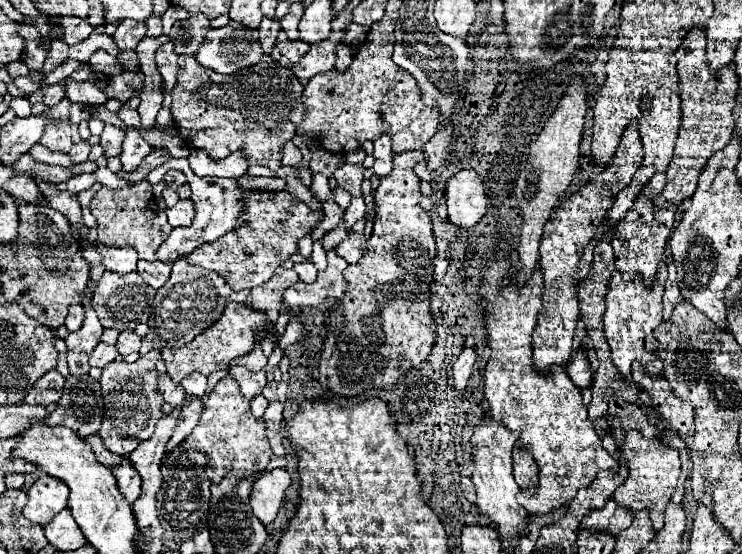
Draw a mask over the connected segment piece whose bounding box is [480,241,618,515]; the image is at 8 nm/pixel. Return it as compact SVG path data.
M500 241L498 255L484 273L484 287L480 289L486 305L486 329L488 347L492 351L484 371L484 397L488 401L488 413L506 429L518 431L520 441L532 453L538 469L540 483L520 493L520 505L530 513L550 513L570 503L578 489L590 485L594 477L604 469L616 469L614 457L604 451L600 437L596 435L586 405L582 403L580 389L570 381L564 367L554 365L550 375L540 375L532 367L532 331L538 323L542 307L542 271L536 269L522 289L502 279L508 277L508 247Z

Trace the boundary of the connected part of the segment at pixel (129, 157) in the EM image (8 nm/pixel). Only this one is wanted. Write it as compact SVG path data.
M128 127L126 137L124 137L124 145L122 145L122 155L120 155L122 169L134 171L150 151L152 151L152 147L146 143L142 133L134 127Z

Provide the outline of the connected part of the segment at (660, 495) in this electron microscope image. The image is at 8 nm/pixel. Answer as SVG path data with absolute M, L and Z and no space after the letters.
M628 431L624 437L624 443L622 443L622 449L620 449L620 457L622 457L622 461L618 461L618 463L626 465L628 479L614 491L612 499L618 505L628 507L632 513L648 509L652 513L654 529L660 531L664 525L664 509L666 509L672 493L676 491L676 483L680 477L678 451L666 443L648 441L638 431Z

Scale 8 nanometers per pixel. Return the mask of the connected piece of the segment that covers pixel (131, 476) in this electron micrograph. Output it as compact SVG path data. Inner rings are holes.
M122 457L118 465L110 467L116 481L118 481L118 489L124 493L124 497L128 499L128 503L134 503L138 499L140 493L140 475L132 469L132 463L128 461L128 457Z

